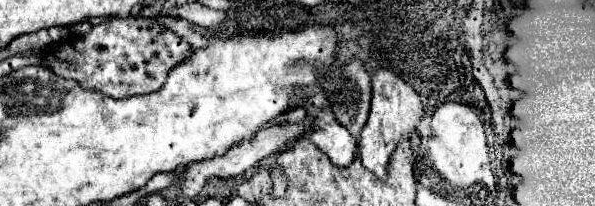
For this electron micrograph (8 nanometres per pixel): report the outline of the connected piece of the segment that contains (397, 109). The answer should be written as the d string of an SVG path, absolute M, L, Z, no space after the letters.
M374 70L372 74L372 108L368 122L362 130L362 140L360 140L360 158L362 164L374 172L378 178L386 180L386 168L392 152L396 150L398 142L402 136L410 134L416 130L416 124L424 116L424 108L420 102L420 96L416 90L406 84L402 78L390 74L390 70Z

